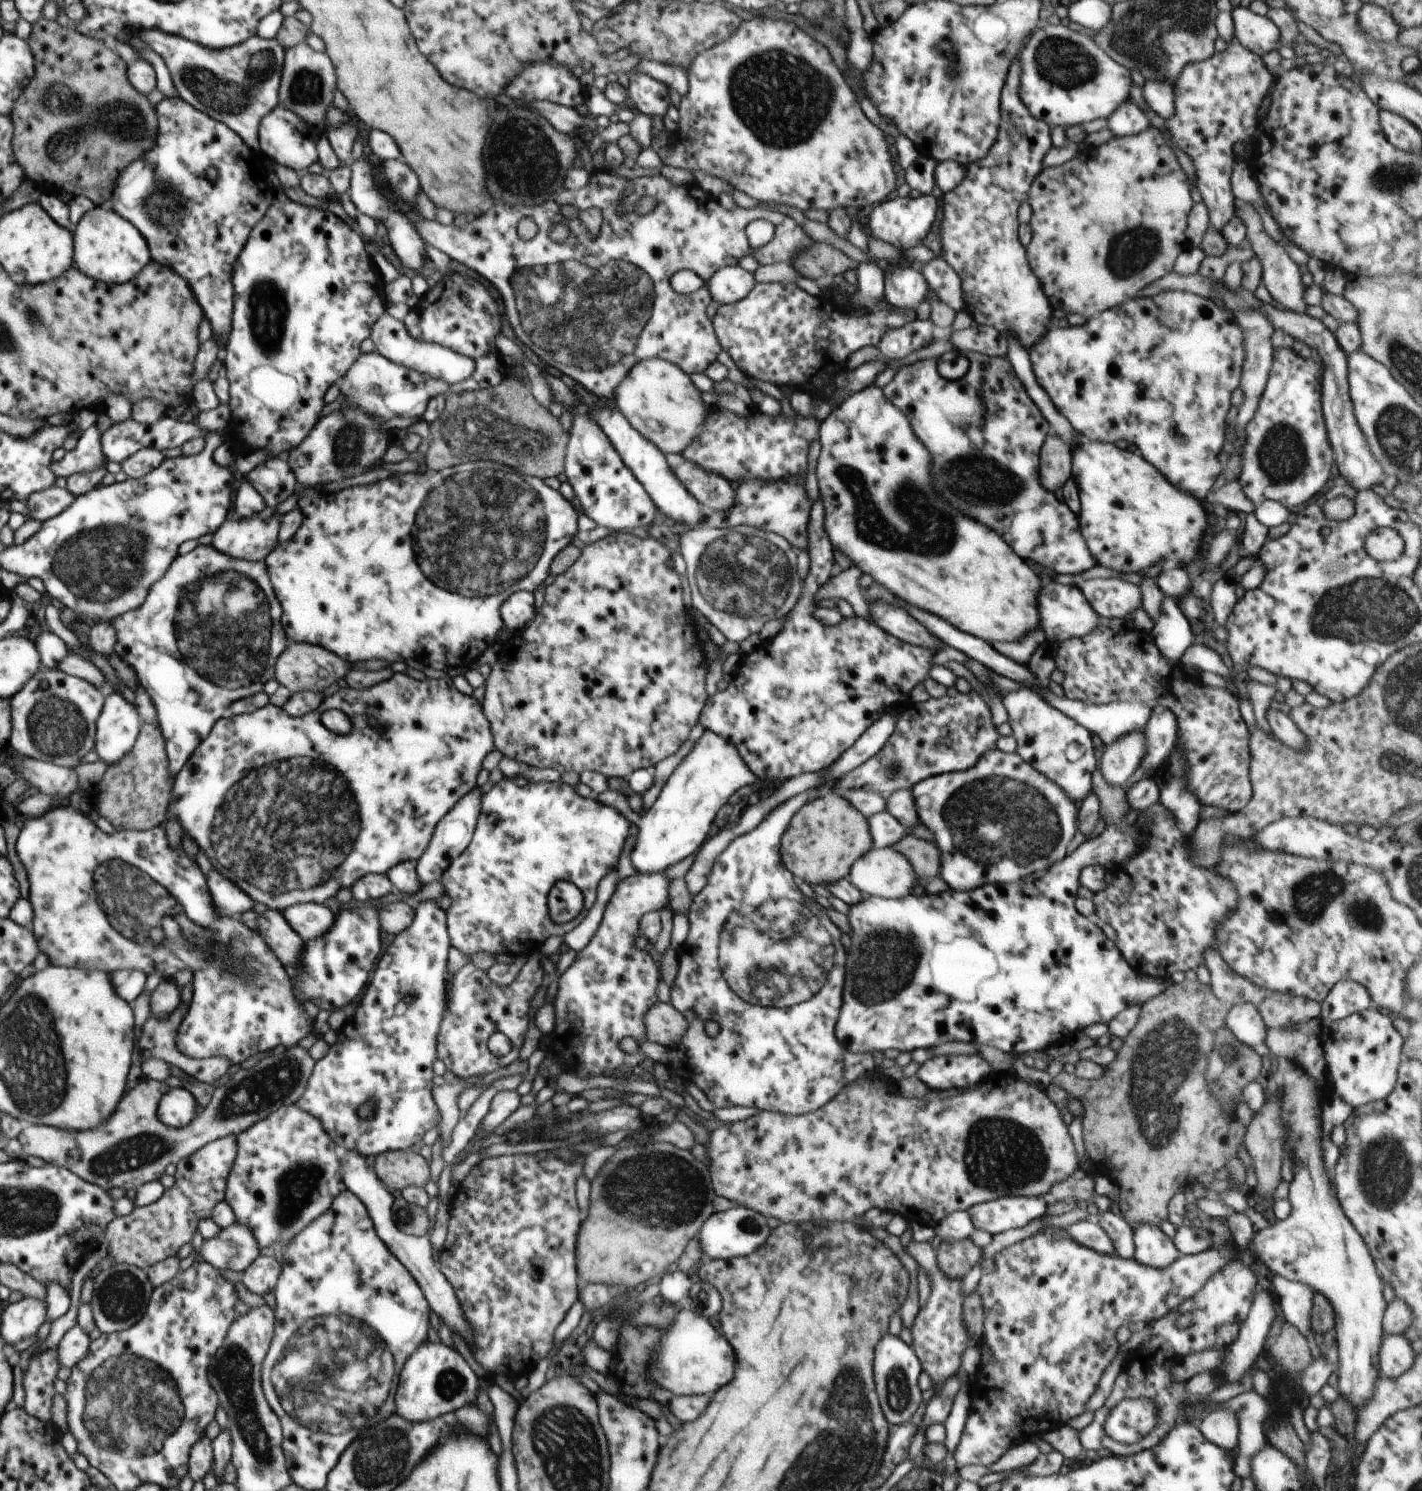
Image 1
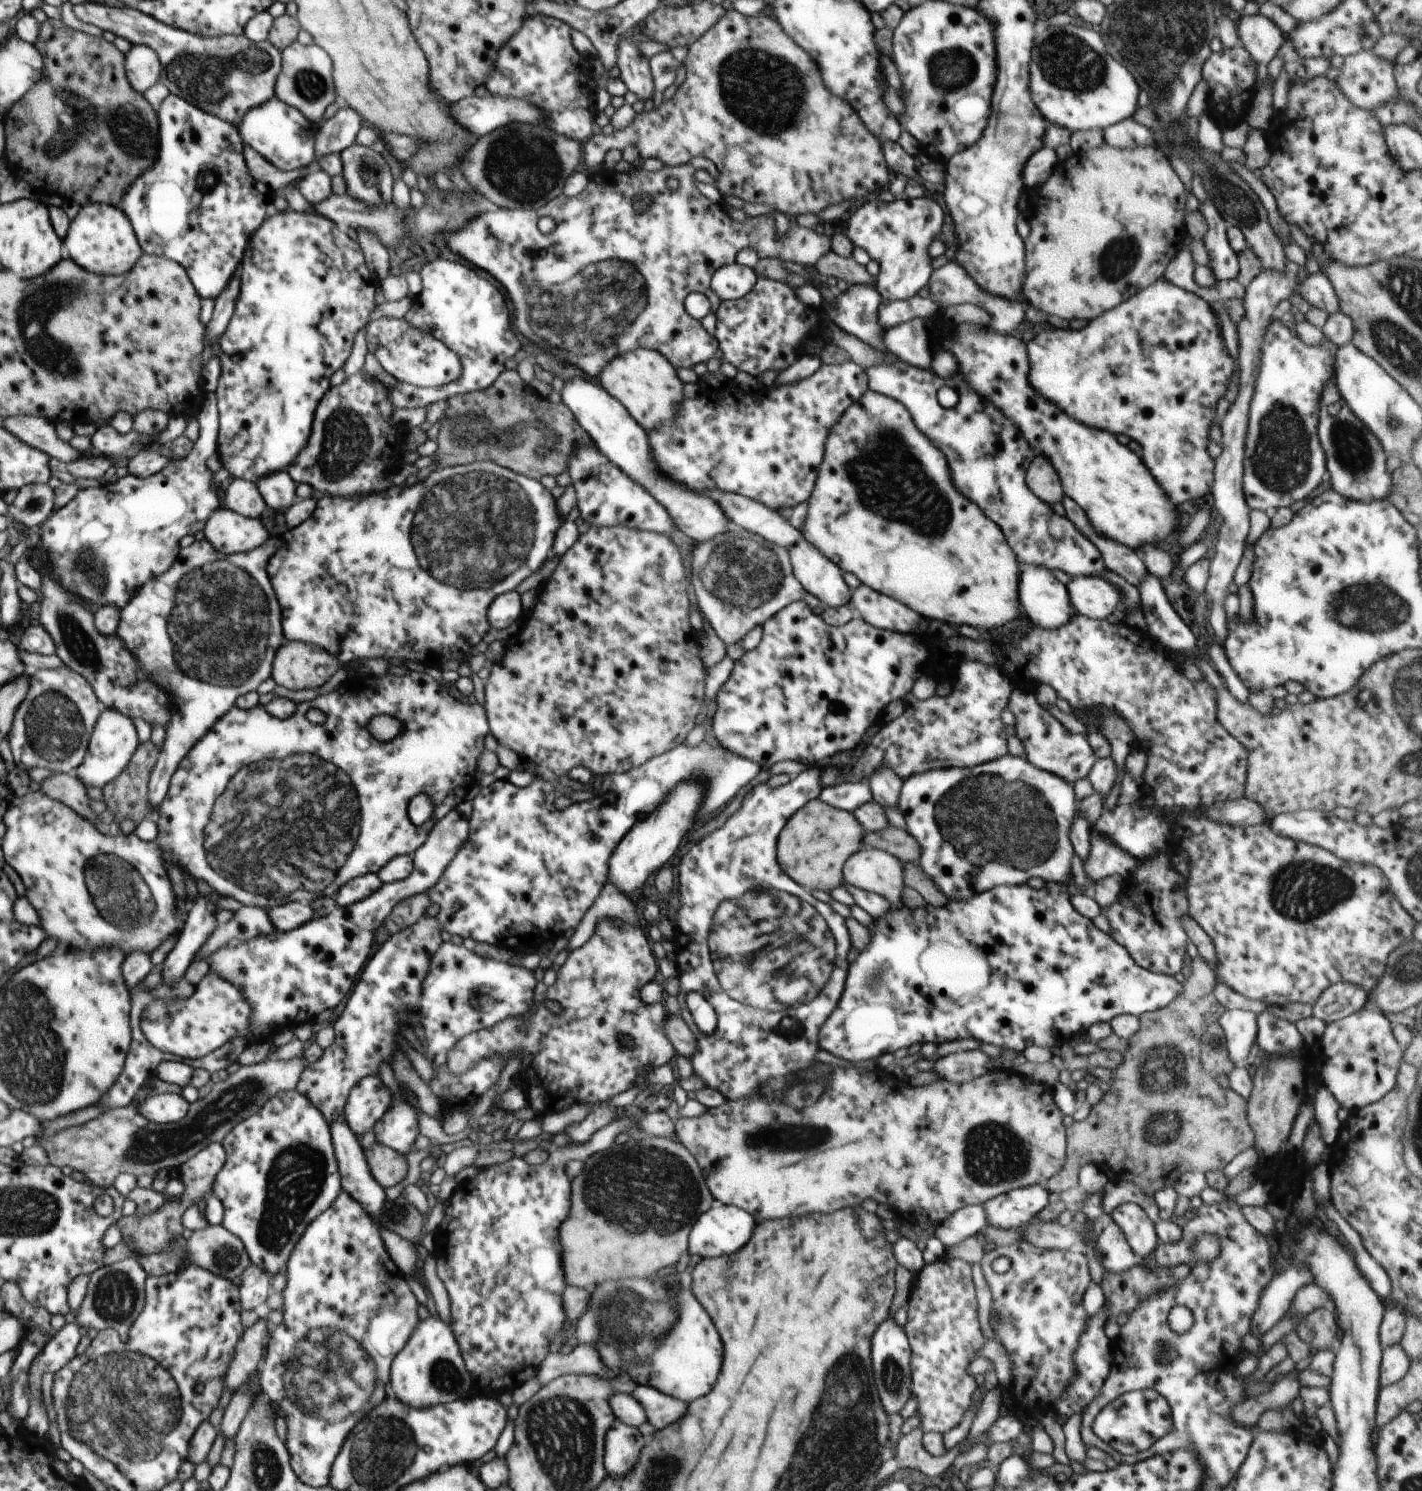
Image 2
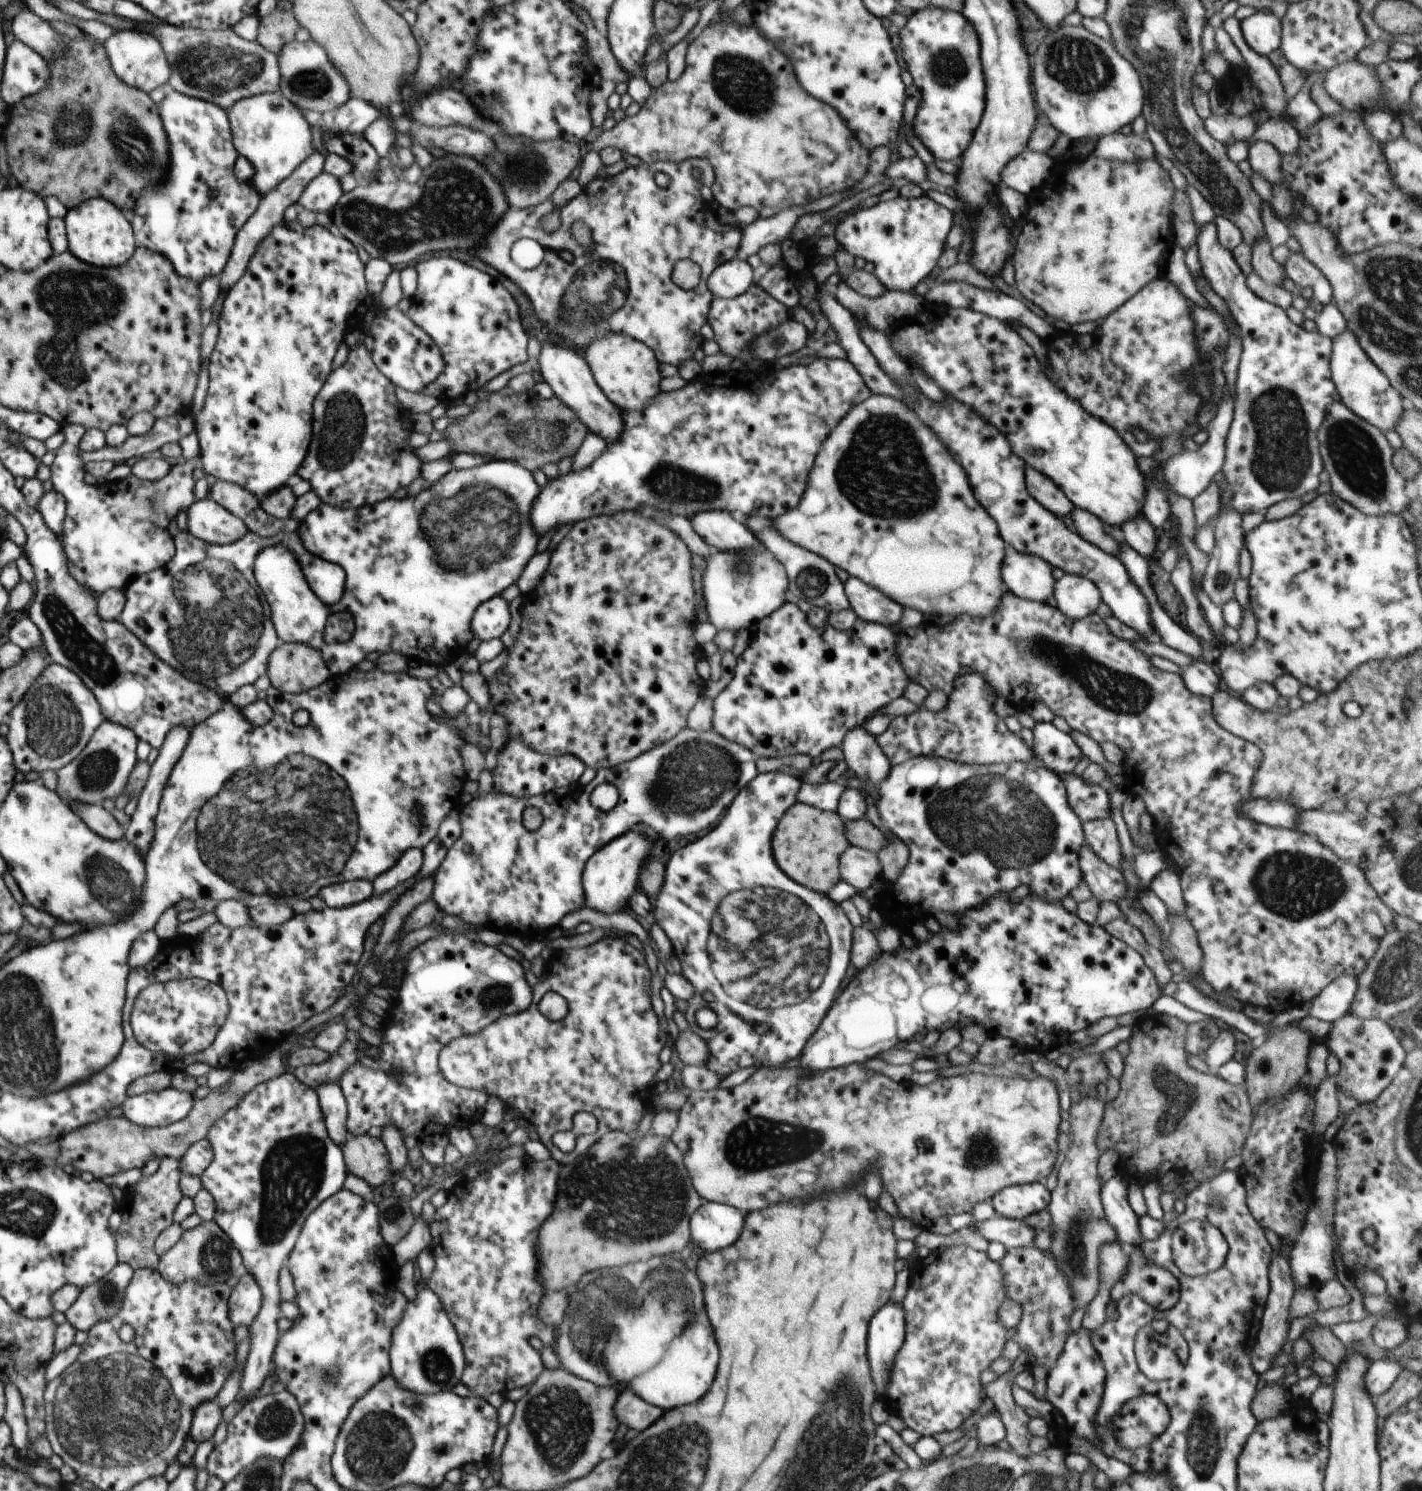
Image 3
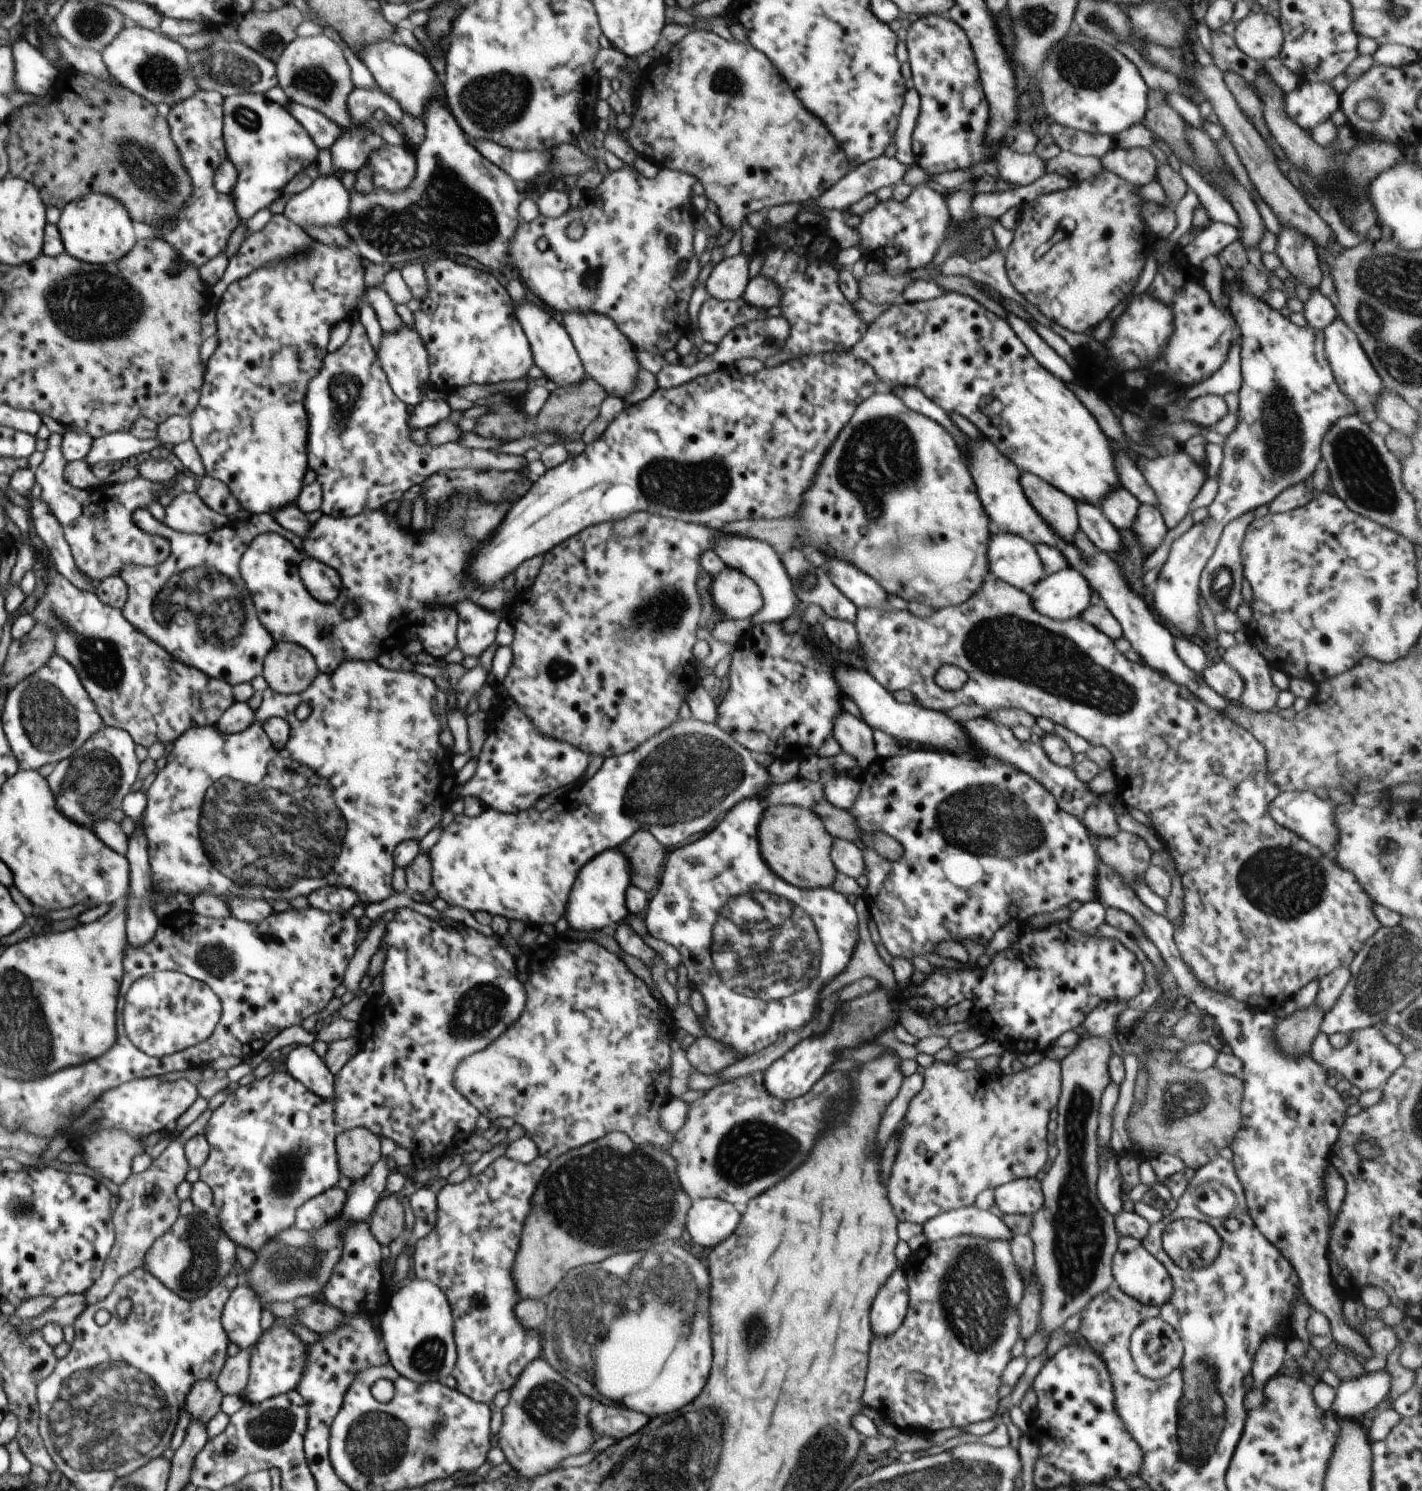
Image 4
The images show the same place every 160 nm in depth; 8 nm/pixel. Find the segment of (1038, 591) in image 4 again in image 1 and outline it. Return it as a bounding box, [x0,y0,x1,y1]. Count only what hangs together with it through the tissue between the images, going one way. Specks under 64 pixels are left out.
[1076,577,1142,621]

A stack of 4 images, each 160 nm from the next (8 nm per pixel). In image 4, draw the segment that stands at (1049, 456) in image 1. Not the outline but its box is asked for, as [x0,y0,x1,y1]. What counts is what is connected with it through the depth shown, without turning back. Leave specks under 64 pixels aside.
[1020,472,1079,542]

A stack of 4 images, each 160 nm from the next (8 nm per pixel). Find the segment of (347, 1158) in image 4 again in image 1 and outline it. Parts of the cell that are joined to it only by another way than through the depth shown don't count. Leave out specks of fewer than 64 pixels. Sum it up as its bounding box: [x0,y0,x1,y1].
[373,1149,431,1192]

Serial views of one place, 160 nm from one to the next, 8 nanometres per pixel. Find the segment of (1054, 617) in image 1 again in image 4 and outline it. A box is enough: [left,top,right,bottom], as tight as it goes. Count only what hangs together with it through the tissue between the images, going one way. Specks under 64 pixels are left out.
[986,522,1045,595]

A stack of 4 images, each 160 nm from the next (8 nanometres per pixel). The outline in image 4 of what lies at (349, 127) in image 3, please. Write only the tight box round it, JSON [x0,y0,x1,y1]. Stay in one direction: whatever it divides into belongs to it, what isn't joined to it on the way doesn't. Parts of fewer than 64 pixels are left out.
[347,86,403,124]

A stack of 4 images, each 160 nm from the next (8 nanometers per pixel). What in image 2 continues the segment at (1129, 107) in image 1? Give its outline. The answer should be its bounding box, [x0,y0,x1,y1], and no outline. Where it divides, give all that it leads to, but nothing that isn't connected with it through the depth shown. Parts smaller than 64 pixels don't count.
[1103,117,1155,150]

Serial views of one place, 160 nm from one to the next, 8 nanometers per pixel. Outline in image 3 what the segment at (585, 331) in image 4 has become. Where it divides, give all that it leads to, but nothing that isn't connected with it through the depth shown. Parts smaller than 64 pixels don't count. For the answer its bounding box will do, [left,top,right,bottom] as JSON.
[584,332,662,412]

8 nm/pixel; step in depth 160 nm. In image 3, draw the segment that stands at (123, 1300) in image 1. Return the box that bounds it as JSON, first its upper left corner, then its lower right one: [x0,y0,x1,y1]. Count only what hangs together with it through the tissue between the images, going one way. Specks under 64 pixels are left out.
[64,1263,134,1331]

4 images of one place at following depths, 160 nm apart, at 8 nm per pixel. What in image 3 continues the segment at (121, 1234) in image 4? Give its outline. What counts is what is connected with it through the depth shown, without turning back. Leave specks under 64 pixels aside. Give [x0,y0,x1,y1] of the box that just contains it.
[116,1158,185,1271]

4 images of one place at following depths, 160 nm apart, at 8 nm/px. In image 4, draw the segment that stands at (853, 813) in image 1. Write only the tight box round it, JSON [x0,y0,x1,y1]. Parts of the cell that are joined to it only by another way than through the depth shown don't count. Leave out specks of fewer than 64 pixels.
[756,805,837,889]

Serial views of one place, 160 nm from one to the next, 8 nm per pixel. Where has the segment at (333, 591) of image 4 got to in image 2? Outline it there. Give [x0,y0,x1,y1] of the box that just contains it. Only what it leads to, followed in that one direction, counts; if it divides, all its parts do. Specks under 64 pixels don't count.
[116,537,286,810]

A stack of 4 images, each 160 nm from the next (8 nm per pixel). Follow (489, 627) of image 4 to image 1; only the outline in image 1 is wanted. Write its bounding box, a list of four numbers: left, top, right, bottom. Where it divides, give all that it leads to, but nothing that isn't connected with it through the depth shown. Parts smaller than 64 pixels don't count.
[500,590,537,635]

